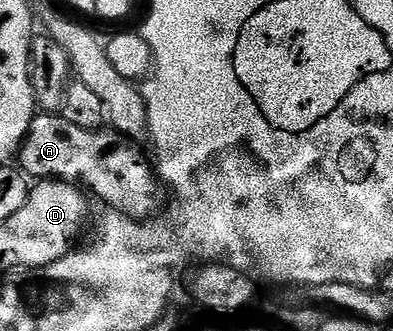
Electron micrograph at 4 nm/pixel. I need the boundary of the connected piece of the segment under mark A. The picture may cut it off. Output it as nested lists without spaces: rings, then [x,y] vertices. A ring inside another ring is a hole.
[[[39,112],[36,113],[35,118],[31,122],[31,126],[27,129],[27,134],[23,138],[23,145],[19,147],[19,153],[17,155],[17,166],[20,171],[28,179],[31,180],[54,180],[57,182],[70,182],[72,184],[82,184],[92,195],[96,194],[97,197],[100,198],[103,202],[108,202],[109,205],[112,206],[115,210],[120,210],[122,217],[127,220],[143,220],[148,216],[154,215],[156,213],[155,210],[155,201],[158,200],[159,194],[155,191],[155,186],[157,187],[157,176],[155,172],[152,170],[150,165],[147,166],[143,163],[143,158],[139,155],[138,145],[135,144],[123,144],[127,146],[119,146],[119,142],[121,143],[120,135],[116,134],[114,130],[110,128],[100,128],[97,130],[86,130],[85,128],[77,128],[77,124],[69,124],[69,120],[65,120],[58,113],[55,112]]]

